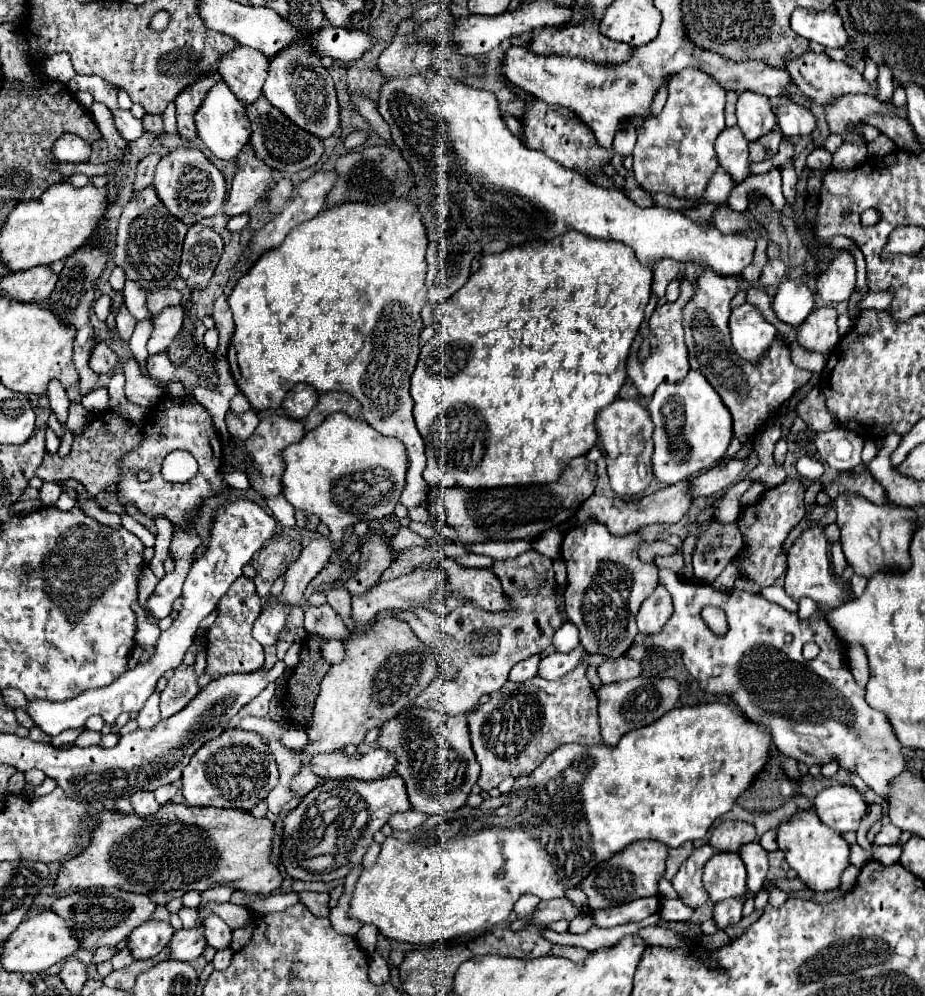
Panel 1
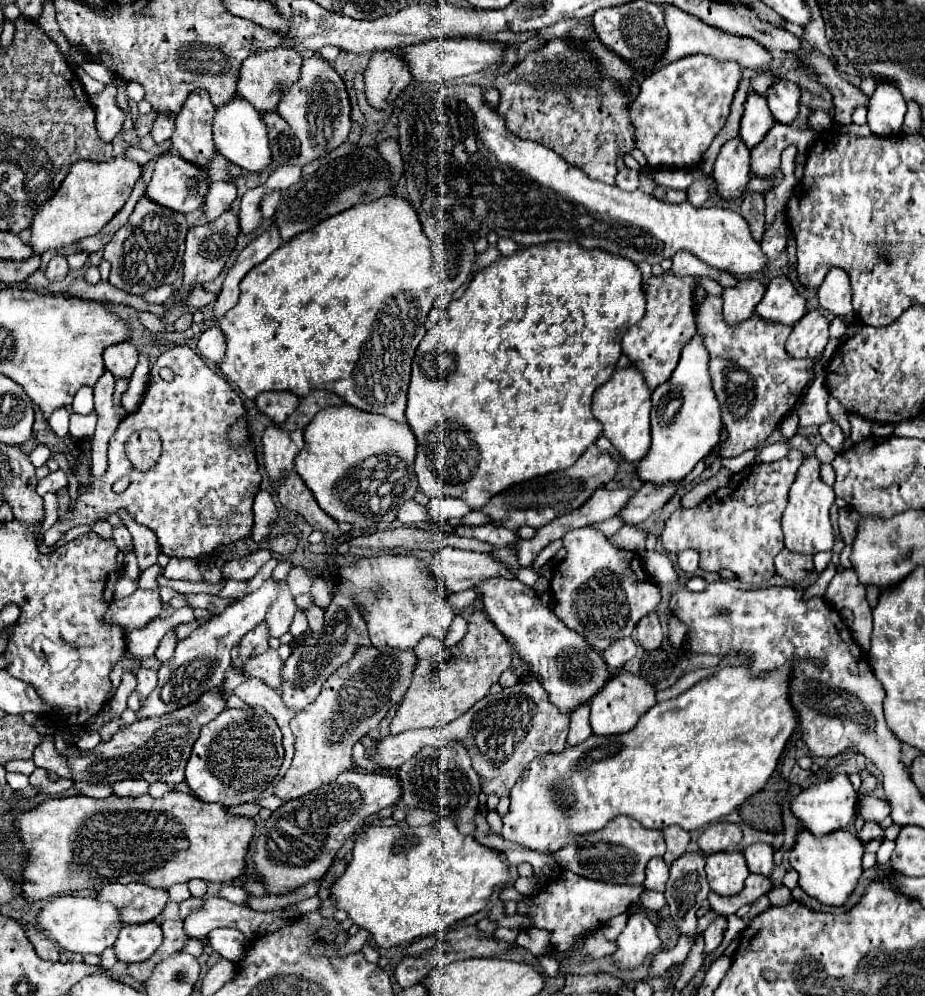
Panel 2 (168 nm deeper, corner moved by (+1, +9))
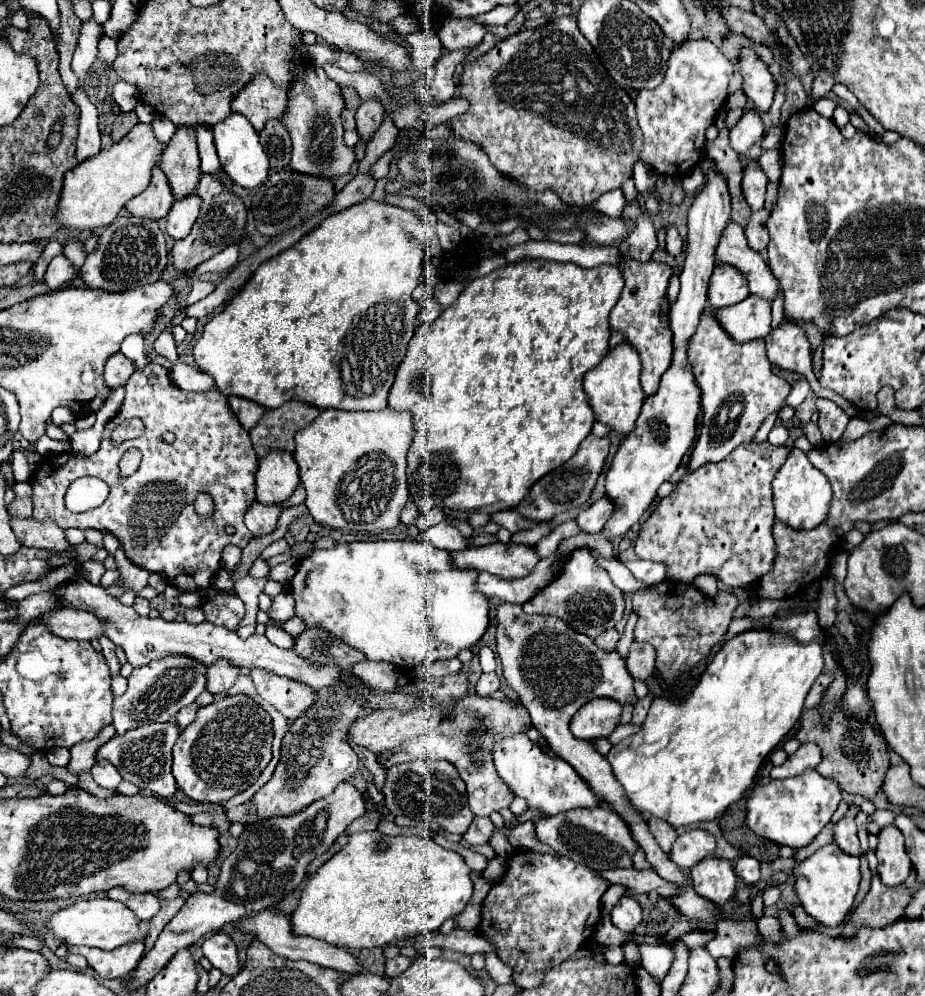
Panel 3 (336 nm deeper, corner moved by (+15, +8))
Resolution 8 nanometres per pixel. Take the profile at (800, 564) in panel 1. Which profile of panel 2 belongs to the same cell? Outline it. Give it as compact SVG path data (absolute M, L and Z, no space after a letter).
M816 455L804 457L796 479L790 487L788 495L788 507L782 515L782 531L786 537L786 547L790 551L802 551L804 555L814 555L816 551L826 551L832 549L834 545L834 533L828 517L828 509L834 503L834 489L826 485L820 477L820 461Z

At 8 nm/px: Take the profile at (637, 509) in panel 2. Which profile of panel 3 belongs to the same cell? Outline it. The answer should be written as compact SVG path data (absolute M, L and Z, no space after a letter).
M604 496L598 502L594 502L590 508L586 508L584 512L580 512L578 518L576 518L576 522L578 522L578 526L584 532L590 532L590 534L600 532L604 528L604 524L610 520L614 508L616 508L614 500L608 498L608 496Z

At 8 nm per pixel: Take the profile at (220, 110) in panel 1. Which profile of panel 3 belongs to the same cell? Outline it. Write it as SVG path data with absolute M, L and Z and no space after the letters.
M232 112L220 124L212 126L212 132L214 132L214 144L216 144L220 164L234 184L238 184L242 188L254 188L266 180L268 156L266 156L266 152L258 140L258 132L252 128L252 124L248 124L246 116Z

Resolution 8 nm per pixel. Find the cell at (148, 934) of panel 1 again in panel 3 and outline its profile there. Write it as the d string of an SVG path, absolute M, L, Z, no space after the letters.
M134 940L132 944L124 944L122 948L114 950L100 950L100 948L86 948L86 946L68 946L72 952L86 956L88 964L98 972L100 978L122 978L130 970L134 970L144 954L144 942Z

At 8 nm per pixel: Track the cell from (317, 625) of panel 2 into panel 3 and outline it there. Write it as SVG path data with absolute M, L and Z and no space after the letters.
M284 590L274 598L274 604L272 604L272 610L270 610L270 618L274 622L278 622L278 624L284 624L294 616L294 612L296 612L296 604L292 600L292 592Z

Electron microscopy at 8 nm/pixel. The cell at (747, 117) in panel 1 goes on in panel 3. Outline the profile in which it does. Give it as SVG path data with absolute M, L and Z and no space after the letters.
M748 108L744 110L742 118L738 120L738 124L730 130L730 146L744 156L752 144L756 144L760 138L764 136L764 124L760 120L760 116Z

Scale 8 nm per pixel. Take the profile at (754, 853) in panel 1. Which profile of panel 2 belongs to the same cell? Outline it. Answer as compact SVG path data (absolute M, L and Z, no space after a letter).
M754 843L744 849L744 857L750 873L760 873L764 877L772 877L774 871L774 849L766 843Z

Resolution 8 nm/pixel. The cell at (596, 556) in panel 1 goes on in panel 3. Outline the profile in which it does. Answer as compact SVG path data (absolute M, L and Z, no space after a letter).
M576 548L560 564L556 580L542 588L532 600L524 604L526 614L552 614L564 620L576 632L582 632L596 640L608 628L614 628L624 614L624 592L614 586L608 572L600 568L588 548Z

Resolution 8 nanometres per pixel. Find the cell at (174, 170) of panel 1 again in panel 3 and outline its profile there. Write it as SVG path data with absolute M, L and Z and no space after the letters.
M156 164L156 168L152 170L152 180L150 180L148 188L142 194L138 194L132 200L128 200L126 210L132 216L160 220L160 218L168 216L172 204L174 204L172 188L170 188L162 168Z

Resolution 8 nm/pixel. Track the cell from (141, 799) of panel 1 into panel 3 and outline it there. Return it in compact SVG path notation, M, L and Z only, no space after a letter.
M98 762L90 768L92 778L96 780L98 786L102 788L110 788L110 790L118 790L118 784L122 782L122 776L116 772L116 768L110 762Z

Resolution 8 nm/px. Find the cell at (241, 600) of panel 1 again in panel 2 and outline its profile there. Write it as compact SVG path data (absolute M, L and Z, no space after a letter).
M266 649L262 655L258 655L258 659L250 659L250 663L246 665L246 673L250 677L262 679L266 685L270 685L274 689L280 689L282 667L284 667L284 661L280 659L278 651L276 649Z

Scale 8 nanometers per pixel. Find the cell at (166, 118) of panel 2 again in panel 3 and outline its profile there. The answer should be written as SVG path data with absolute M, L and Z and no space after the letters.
M136 124L120 142L68 170L64 174L60 202L54 214L56 222L68 230L96 230L112 224L124 204L146 190L150 172L160 160L162 148L164 144L154 138L152 124Z

